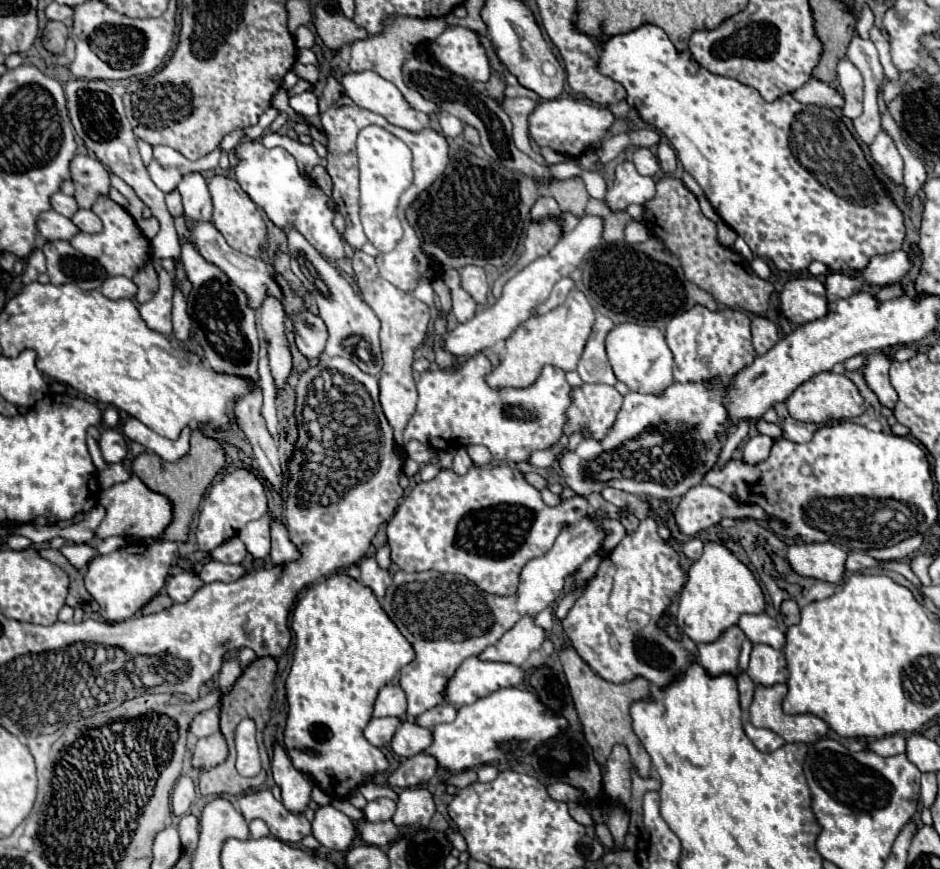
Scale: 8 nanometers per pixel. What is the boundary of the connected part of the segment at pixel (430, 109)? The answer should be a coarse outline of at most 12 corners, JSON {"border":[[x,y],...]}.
{"border":[[395,17],[377,37],[351,45],[351,71],[375,71],[407,102],[435,113],[403,81],[403,61],[447,29],[445,19]]}

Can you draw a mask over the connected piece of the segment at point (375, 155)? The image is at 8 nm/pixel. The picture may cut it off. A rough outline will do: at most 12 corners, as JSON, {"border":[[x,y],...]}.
{"border":[[387,129],[359,131],[361,221],[369,243],[403,237],[399,197],[409,147]]}

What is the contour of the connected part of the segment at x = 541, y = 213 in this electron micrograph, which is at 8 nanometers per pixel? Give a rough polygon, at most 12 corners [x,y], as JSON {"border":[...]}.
{"border":[[541,195],[530,215],[533,221],[559,218],[561,210],[551,195]]}

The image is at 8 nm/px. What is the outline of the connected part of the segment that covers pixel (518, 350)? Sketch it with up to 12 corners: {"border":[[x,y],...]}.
{"border":[[579,289],[507,339],[487,383],[523,389],[575,371],[595,323]]}

